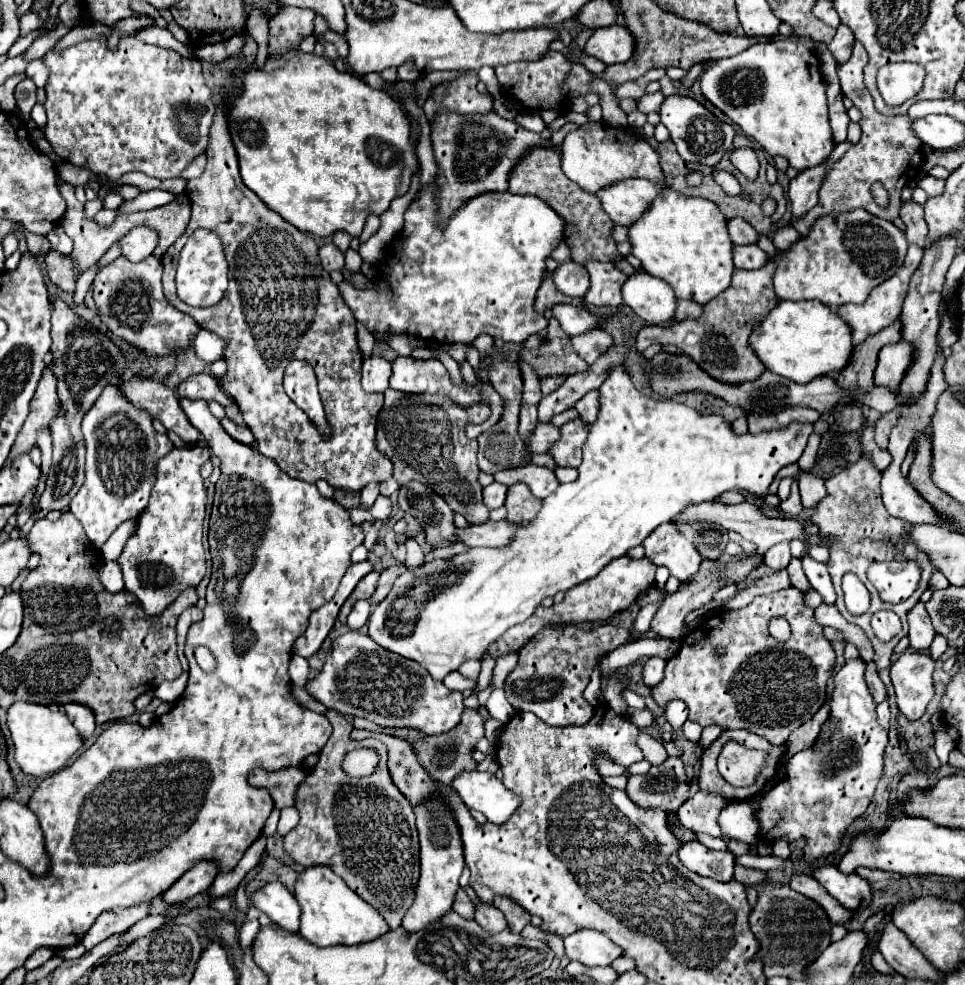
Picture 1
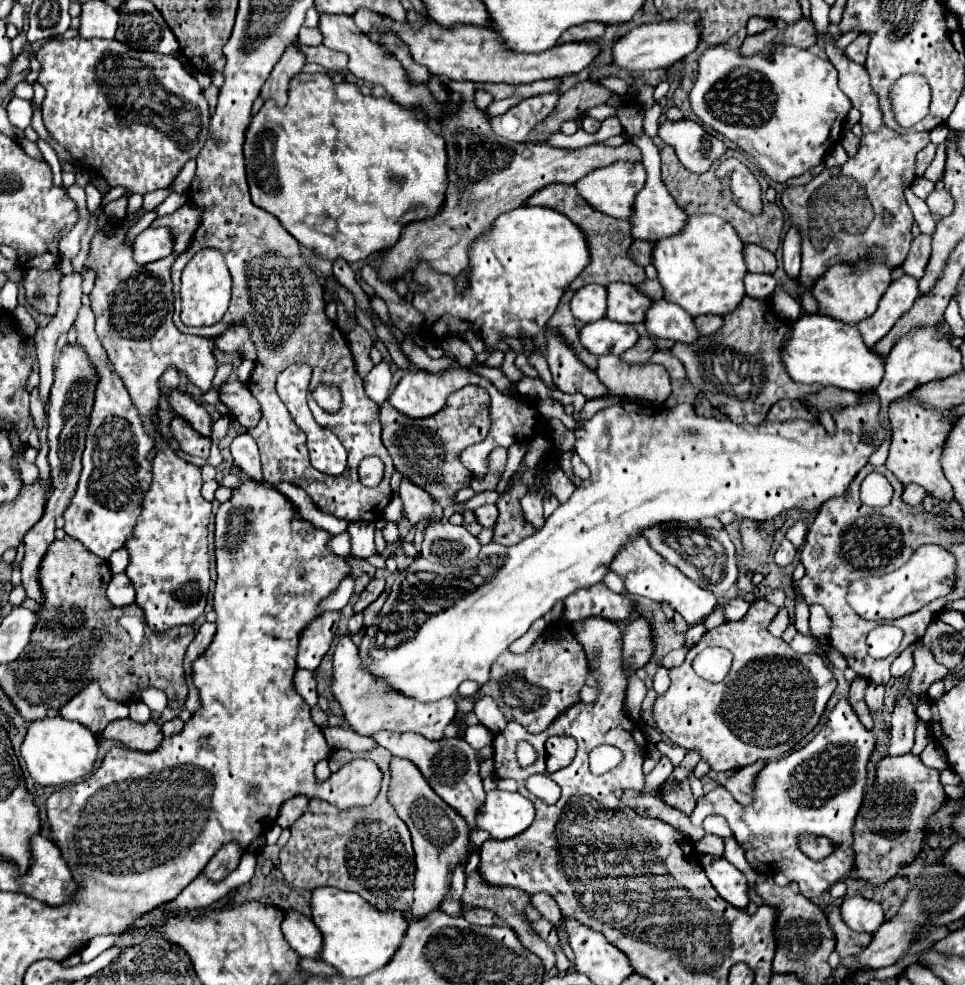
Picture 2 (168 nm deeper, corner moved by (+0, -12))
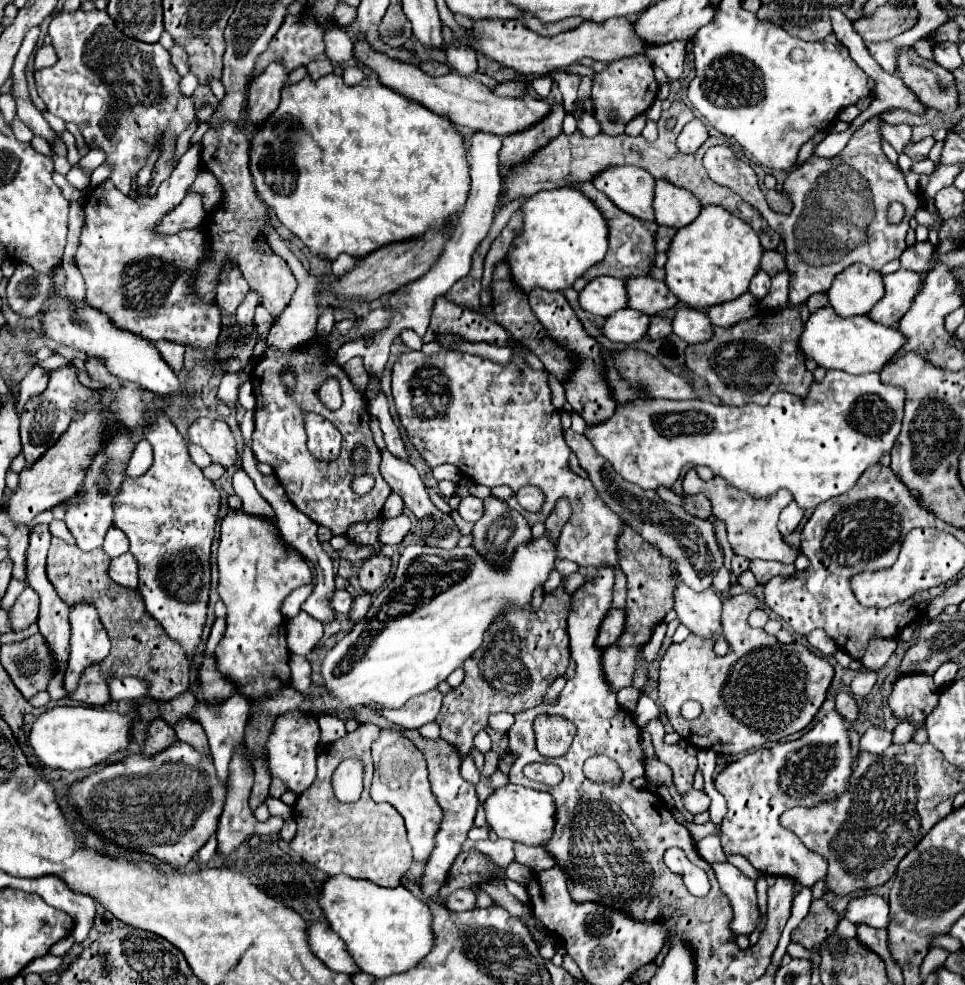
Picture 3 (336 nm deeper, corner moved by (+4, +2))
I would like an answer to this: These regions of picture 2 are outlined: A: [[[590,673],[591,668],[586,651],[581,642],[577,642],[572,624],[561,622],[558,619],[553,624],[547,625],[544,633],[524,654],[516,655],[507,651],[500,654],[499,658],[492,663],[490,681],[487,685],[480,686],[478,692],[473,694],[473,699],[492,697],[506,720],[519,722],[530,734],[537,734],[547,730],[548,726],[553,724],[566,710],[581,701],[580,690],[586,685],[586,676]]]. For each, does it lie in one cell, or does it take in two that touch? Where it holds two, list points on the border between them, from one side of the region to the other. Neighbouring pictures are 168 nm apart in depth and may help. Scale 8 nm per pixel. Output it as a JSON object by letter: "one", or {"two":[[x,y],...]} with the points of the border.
{"A":"one"}

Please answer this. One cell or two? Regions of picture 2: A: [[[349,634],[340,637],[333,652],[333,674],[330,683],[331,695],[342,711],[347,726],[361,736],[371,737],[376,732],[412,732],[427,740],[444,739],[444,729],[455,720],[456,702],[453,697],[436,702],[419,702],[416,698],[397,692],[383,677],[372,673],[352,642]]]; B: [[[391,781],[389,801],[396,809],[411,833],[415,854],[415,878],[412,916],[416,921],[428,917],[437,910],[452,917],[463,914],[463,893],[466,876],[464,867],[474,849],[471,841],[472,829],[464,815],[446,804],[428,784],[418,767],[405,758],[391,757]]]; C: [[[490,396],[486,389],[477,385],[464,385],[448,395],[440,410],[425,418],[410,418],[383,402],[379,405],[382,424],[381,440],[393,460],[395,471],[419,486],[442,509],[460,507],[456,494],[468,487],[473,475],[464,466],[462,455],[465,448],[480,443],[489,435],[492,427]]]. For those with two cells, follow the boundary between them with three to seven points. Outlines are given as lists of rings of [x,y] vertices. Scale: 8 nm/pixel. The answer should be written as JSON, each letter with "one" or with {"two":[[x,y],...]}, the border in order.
{"A":"one","B":{"two":[[463,867],[460,865],[451,873],[449,889],[439,908]]},"C":"one"}

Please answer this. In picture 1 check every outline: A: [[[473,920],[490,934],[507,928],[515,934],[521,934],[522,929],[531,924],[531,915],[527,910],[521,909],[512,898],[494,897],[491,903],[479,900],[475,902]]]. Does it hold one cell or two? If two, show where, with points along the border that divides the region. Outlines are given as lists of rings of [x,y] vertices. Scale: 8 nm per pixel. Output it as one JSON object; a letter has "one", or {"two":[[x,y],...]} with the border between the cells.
{"A":{"two":[[491,902],[505,917],[508,927]]}}

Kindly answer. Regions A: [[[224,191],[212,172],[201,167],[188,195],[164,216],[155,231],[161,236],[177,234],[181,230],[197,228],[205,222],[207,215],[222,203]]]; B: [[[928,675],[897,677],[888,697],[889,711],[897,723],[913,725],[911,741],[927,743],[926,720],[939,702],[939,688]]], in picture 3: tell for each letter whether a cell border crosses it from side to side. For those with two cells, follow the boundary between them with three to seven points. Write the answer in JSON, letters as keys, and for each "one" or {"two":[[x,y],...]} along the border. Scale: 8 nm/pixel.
{"A":{"two":[[189,191],[193,190],[199,193],[202,197],[203,207],[208,213]]},"B":"one"}

